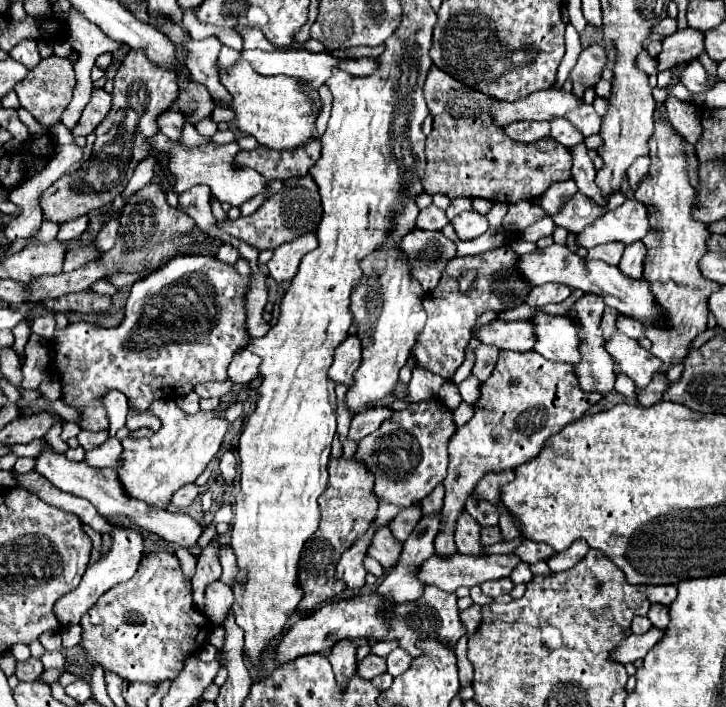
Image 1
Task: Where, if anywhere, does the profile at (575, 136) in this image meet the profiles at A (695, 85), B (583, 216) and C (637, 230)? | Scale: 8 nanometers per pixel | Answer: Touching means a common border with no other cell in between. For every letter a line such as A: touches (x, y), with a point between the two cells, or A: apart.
A: apart
B: apart
C: apart

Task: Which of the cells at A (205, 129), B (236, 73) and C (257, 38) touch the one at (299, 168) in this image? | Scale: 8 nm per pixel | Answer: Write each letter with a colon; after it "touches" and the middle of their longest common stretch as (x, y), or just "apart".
A: apart
B: touches (288, 148)
C: apart

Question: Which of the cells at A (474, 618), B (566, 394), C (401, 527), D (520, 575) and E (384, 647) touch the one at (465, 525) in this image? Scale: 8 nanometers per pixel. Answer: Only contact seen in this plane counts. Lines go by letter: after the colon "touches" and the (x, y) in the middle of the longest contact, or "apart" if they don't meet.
A: apart
B: touches (454, 531)
C: apart
D: apart
E: apart

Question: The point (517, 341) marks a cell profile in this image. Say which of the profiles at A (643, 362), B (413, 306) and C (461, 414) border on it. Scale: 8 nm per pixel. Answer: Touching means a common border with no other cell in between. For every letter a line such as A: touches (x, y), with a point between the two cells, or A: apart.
A: apart
B: apart
C: apart

